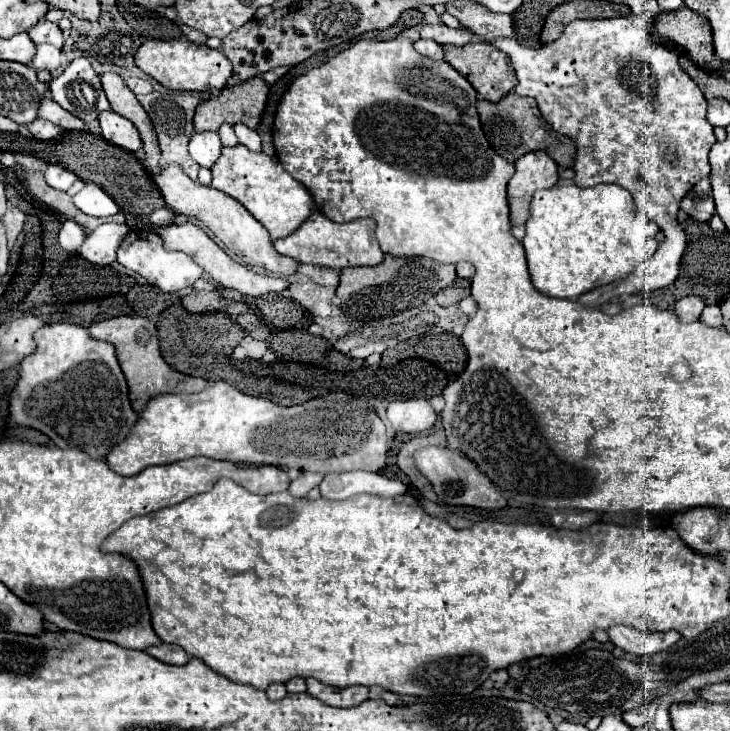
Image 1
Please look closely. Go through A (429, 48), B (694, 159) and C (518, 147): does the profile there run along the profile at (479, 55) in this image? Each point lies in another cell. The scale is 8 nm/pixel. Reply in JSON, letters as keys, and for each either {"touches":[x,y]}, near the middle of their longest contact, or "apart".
{"A":{"touches":[443,53]},"B":{"touches":[509,59]},"C":{"touches":[497,100]}}

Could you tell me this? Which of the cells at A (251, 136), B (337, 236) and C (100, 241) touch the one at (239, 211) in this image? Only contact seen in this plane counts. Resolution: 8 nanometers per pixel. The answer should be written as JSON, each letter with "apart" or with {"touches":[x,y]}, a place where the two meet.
{"A":"apart","B":{"touches":[283,254]},"C":"apart"}

